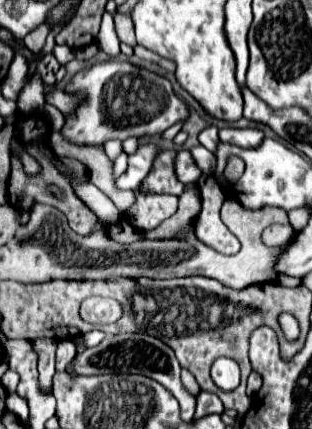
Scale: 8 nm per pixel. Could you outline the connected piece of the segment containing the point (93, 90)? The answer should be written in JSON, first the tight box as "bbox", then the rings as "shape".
{"bbox":[61,59,189,147],"shape":[[[107,59],[81,69],[69,79],[65,91],[85,95],[77,109],[71,115],[65,115],[65,125],[61,127],[63,137],[73,145],[99,147],[111,139],[125,141],[129,137],[153,137],[189,117],[189,107],[177,99],[165,77],[131,65],[129,61]]]}

